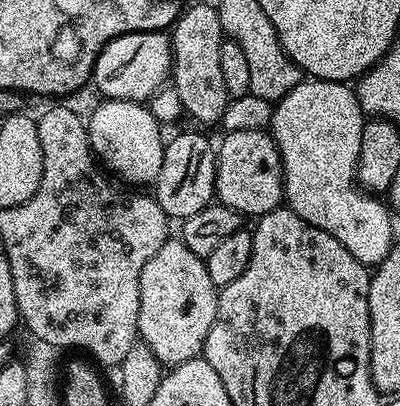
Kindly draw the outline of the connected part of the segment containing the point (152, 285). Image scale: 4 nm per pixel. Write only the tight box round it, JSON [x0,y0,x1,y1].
[138,238,220,366]

